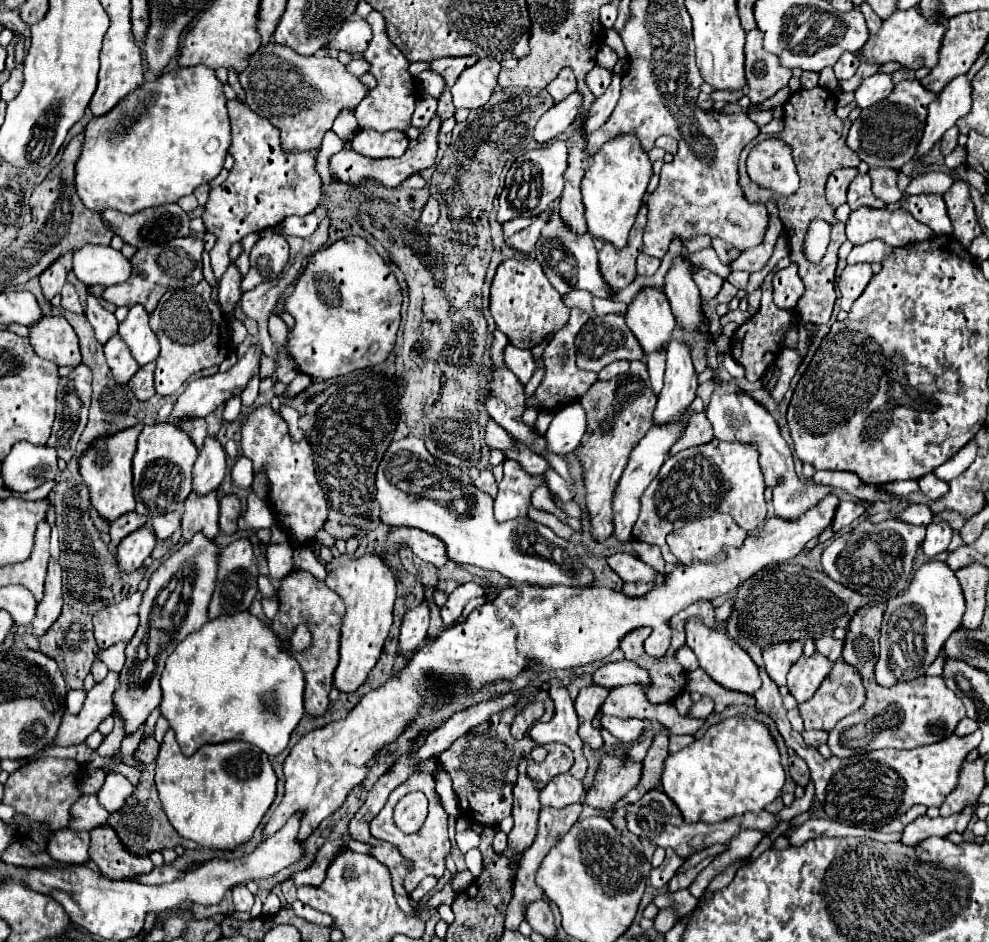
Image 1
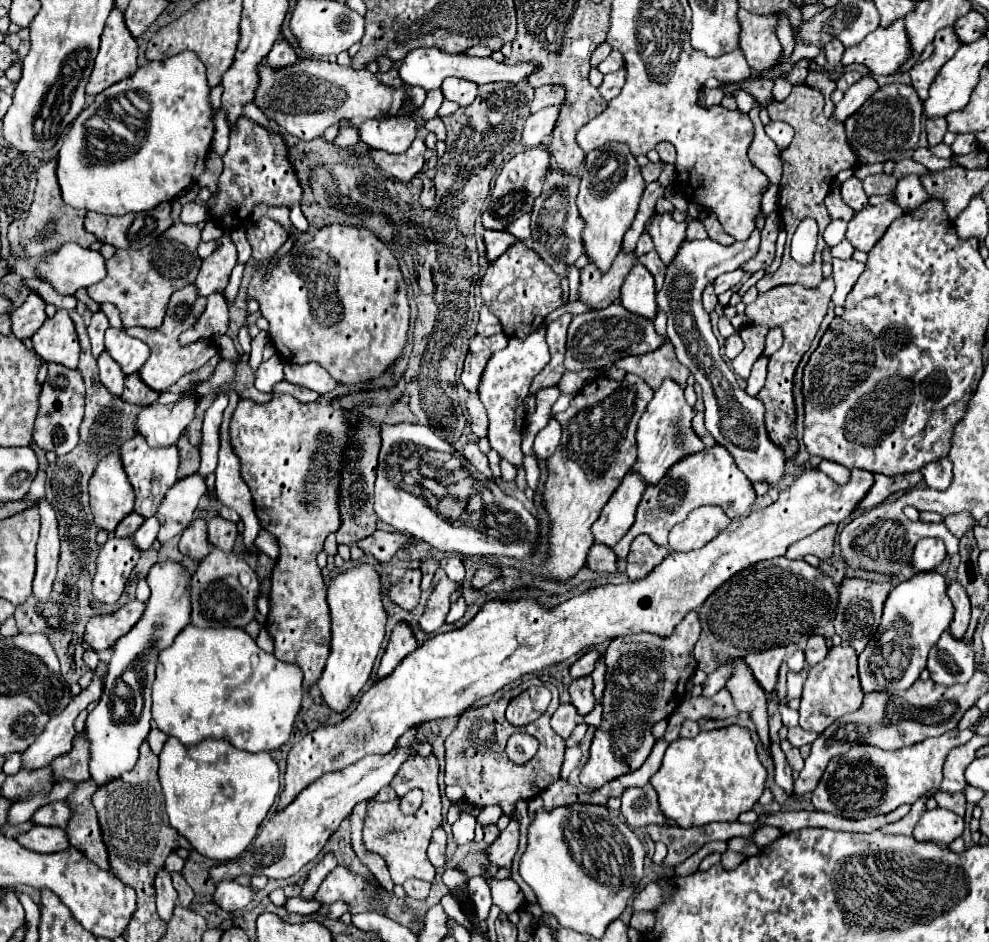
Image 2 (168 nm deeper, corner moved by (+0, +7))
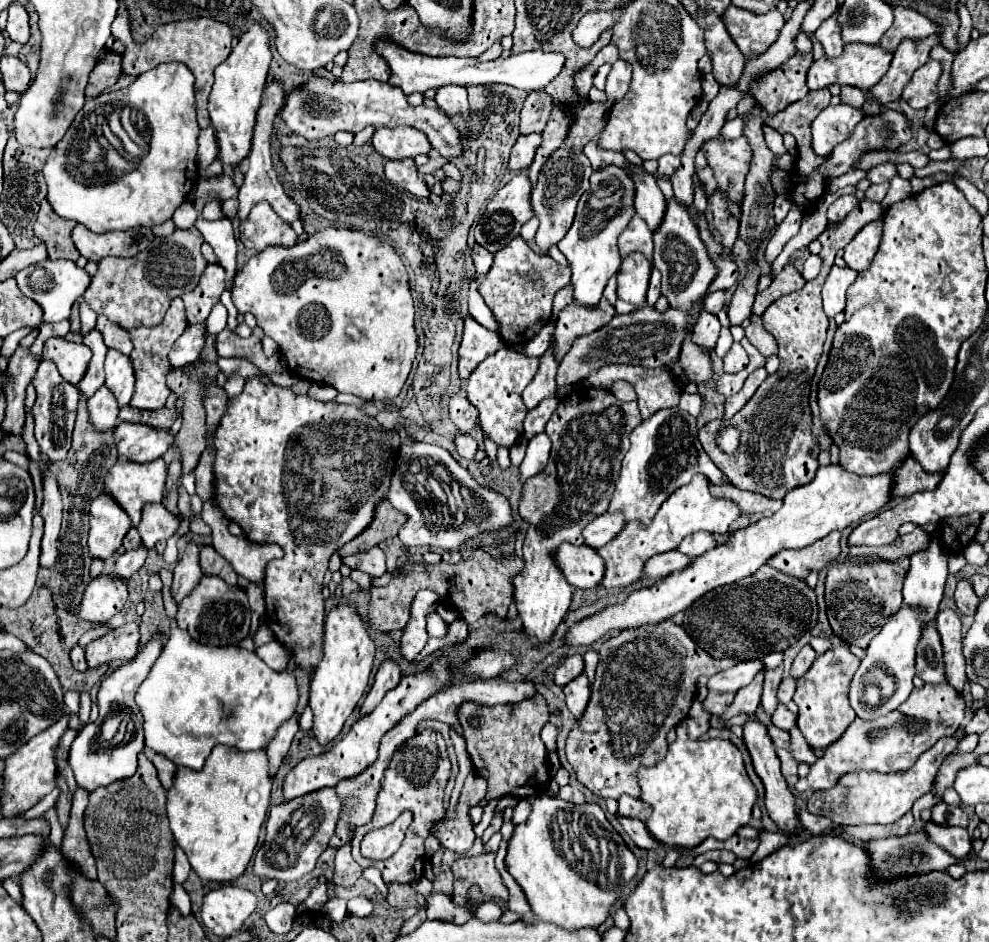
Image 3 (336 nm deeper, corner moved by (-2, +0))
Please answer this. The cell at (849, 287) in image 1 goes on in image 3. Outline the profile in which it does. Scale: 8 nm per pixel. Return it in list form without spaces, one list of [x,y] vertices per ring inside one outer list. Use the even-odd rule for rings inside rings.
[[[832,265],[830,275],[826,277],[826,283],[822,287],[822,299],[824,299],[824,313],[828,317],[834,317],[836,313],[844,311],[846,305],[846,291],[852,285],[852,281],[856,279],[856,271],[850,267],[838,267]]]

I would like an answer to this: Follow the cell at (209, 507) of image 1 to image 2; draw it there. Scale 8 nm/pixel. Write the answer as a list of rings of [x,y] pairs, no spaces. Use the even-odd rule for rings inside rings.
[[[202,518],[194,520],[192,526],[188,526],[182,532],[178,548],[184,556],[190,556],[196,562],[200,562],[202,558],[208,556],[210,544],[208,544],[208,536],[206,536],[206,522]]]

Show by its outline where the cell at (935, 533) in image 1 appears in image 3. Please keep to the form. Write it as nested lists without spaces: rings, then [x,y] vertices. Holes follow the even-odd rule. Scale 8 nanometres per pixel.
[[[932,539],[926,551],[914,553],[904,579],[904,603],[922,607],[924,621],[936,617],[948,577],[948,551],[940,543],[940,539]]]

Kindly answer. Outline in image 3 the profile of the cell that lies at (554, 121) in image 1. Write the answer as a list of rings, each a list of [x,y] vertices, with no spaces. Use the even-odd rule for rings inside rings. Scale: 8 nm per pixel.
[[[540,133],[520,135],[518,141],[516,141],[516,145],[512,147],[508,169],[514,169],[514,171],[526,169],[526,167],[532,163],[534,153],[536,153],[536,149],[540,147],[540,141],[542,141],[542,135],[540,135]]]

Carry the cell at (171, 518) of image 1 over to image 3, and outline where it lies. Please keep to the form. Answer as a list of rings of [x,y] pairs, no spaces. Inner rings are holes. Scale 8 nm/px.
[[[140,545],[140,547],[132,549],[132,551],[126,551],[126,553],[116,561],[116,565],[114,565],[114,569],[112,569],[112,575],[122,577],[122,579],[130,579],[132,573],[136,573],[136,571],[144,565],[146,557],[148,557],[148,547],[146,547],[146,545]]]

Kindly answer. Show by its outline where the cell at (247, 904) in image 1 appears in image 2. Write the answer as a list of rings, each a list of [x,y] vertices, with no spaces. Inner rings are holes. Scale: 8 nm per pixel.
[[[224,880],[224,882],[218,882],[212,900],[220,910],[234,912],[248,906],[248,902],[252,900],[252,890],[234,880]]]

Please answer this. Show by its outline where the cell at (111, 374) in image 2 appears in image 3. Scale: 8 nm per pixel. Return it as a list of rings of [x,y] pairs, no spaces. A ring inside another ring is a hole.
[[[102,385],[90,399],[88,399],[88,413],[90,419],[96,427],[100,427],[100,431],[104,429],[112,429],[118,425],[118,401],[112,395],[112,391]]]

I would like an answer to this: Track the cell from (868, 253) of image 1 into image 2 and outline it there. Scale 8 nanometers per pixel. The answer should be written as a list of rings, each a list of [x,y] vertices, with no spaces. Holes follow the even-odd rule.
[[[842,240],[838,246],[832,246],[832,248],[830,248],[830,254],[832,254],[834,258],[850,258],[852,252],[854,252],[854,248],[852,248],[852,244],[846,242],[846,240]]]

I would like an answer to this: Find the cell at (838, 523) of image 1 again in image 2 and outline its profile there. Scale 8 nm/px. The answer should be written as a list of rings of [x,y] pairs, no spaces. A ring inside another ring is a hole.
[[[878,472],[874,476],[876,476],[876,482],[870,488],[870,492],[866,494],[866,498],[858,504],[858,510],[870,510],[870,508],[882,504],[890,494],[914,488],[916,484],[922,482],[922,474],[920,472],[910,472],[906,476],[882,476]]]

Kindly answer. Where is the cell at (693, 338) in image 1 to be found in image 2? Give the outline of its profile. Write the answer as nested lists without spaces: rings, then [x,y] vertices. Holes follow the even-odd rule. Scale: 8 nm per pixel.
[[[664,342],[664,346],[660,346],[658,350],[642,356],[626,356],[614,362],[614,366],[622,368],[628,374],[640,376],[646,384],[650,384],[652,390],[658,390],[662,380],[666,380],[666,376],[670,376],[676,384],[682,384],[684,388],[690,376],[690,370],[680,362],[676,362],[674,346],[670,342]]]

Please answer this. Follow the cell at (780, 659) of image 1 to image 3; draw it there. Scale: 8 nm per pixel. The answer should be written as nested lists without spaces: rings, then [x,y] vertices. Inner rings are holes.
[[[762,669],[762,671],[752,679],[750,685],[742,687],[742,689],[736,693],[736,697],[734,697],[734,701],[732,701],[732,707],[728,707],[728,711],[720,717],[722,721],[726,721],[726,719],[730,719],[730,717],[734,717],[734,715],[738,715],[738,713],[746,713],[746,715],[756,713],[756,709],[760,707],[760,699],[762,699],[764,673],[766,673],[766,669]]]

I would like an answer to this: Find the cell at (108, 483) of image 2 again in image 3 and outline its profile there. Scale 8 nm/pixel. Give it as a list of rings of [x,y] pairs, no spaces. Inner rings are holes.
[[[100,493],[90,503],[90,555],[108,561],[110,555],[122,545],[122,539],[130,527],[132,523],[128,515],[124,515],[114,497]]]

